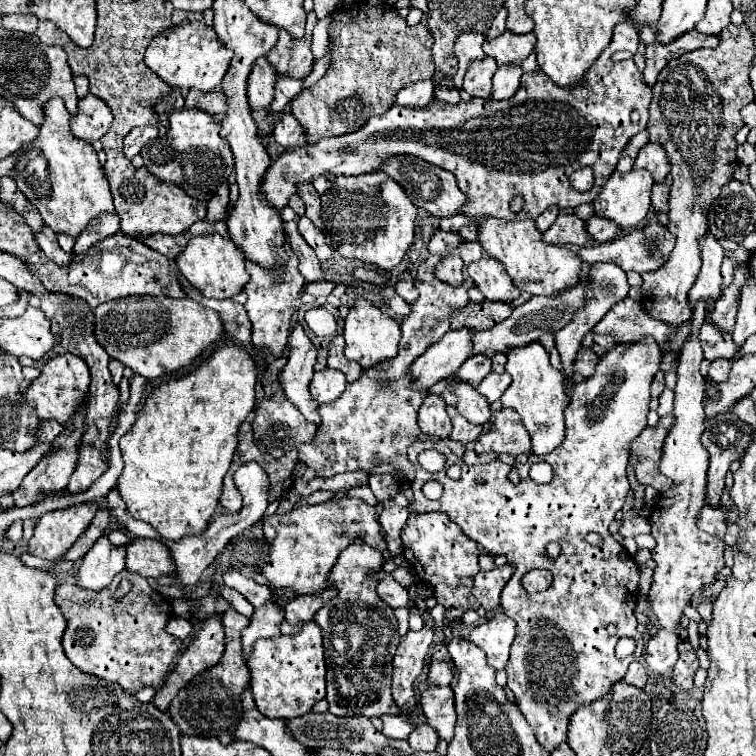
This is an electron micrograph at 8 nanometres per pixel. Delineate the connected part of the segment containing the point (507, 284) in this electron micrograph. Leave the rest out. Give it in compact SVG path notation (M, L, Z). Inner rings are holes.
M482 257L468 265L468 275L474 279L478 289L488 301L514 301L520 295L520 289L510 281L508 273L502 269L500 261L492 257Z

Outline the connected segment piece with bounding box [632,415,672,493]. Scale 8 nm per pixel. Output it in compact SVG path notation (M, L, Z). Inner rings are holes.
M670 415L660 417L656 427L646 427L638 439L632 441L632 451L638 455L638 465L636 465L636 479L638 483L652 485L656 491L666 491L670 489L672 481L664 477L658 469L658 461L662 459L662 441L666 439L666 433L670 431Z

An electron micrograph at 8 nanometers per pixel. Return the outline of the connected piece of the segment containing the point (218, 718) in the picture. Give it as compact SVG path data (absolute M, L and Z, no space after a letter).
M228 607L224 613L220 613L224 633L226 633L226 651L222 659L194 677L170 703L170 717L178 725L182 735L200 735L200 737L216 737L224 745L234 741L234 729L242 719L242 705L240 705L240 693L250 683L248 667L242 659L242 647L240 647L240 631L250 623L248 617L240 615L236 609Z

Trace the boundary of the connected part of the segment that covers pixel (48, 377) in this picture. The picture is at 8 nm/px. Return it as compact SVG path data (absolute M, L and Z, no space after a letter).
M64 353L64 355L54 355L52 359L46 361L46 365L40 369L40 375L26 389L24 397L26 401L34 403L34 409L40 419L56 419L60 423L66 423L74 415L76 407L84 401L88 385L90 385L90 373L86 361L82 361L82 357Z

